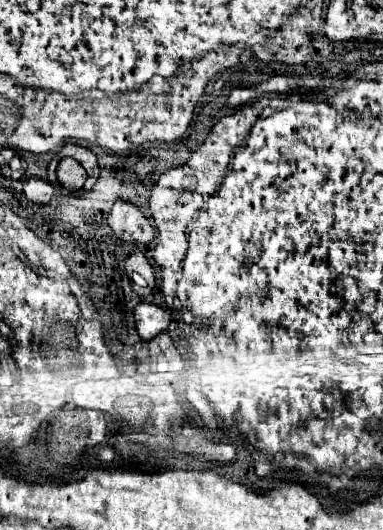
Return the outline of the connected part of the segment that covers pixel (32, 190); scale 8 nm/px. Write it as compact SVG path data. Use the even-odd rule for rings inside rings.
M32 177L24 181L24 195L34 203L48 203L54 195L54 187L48 181Z

